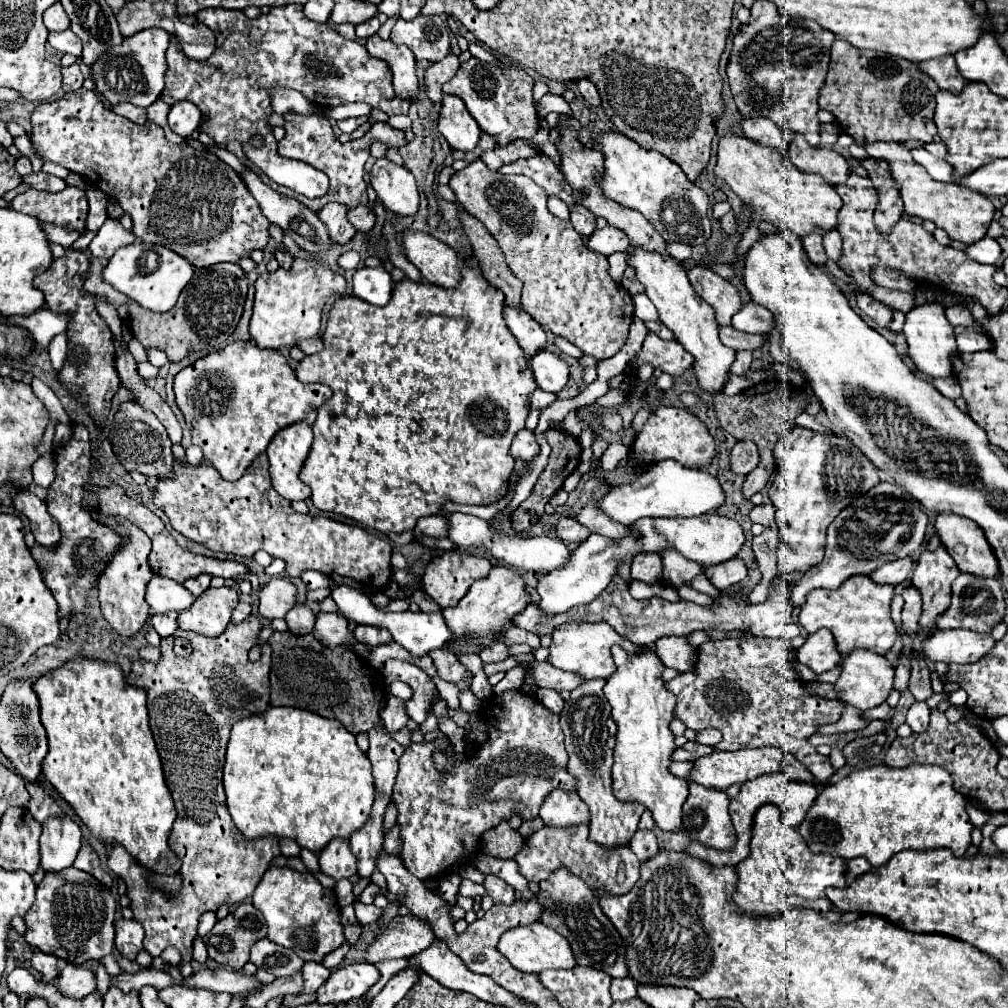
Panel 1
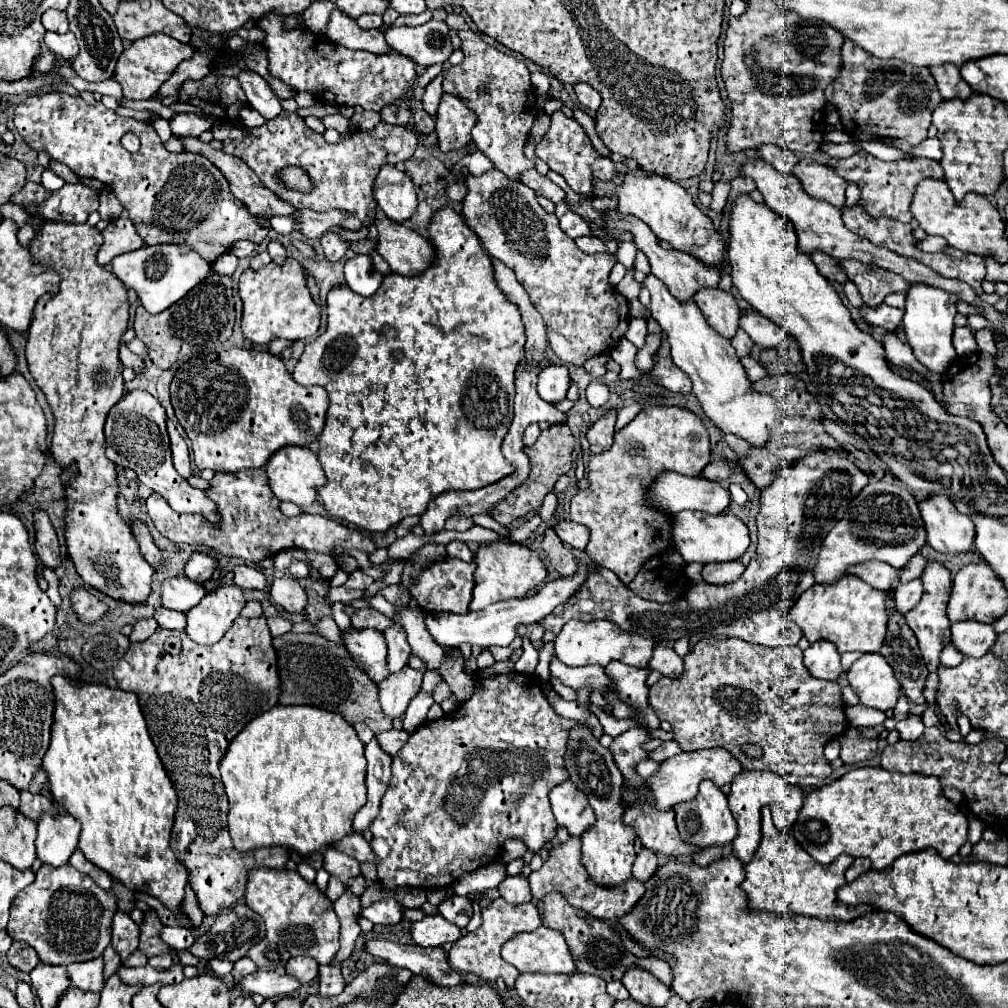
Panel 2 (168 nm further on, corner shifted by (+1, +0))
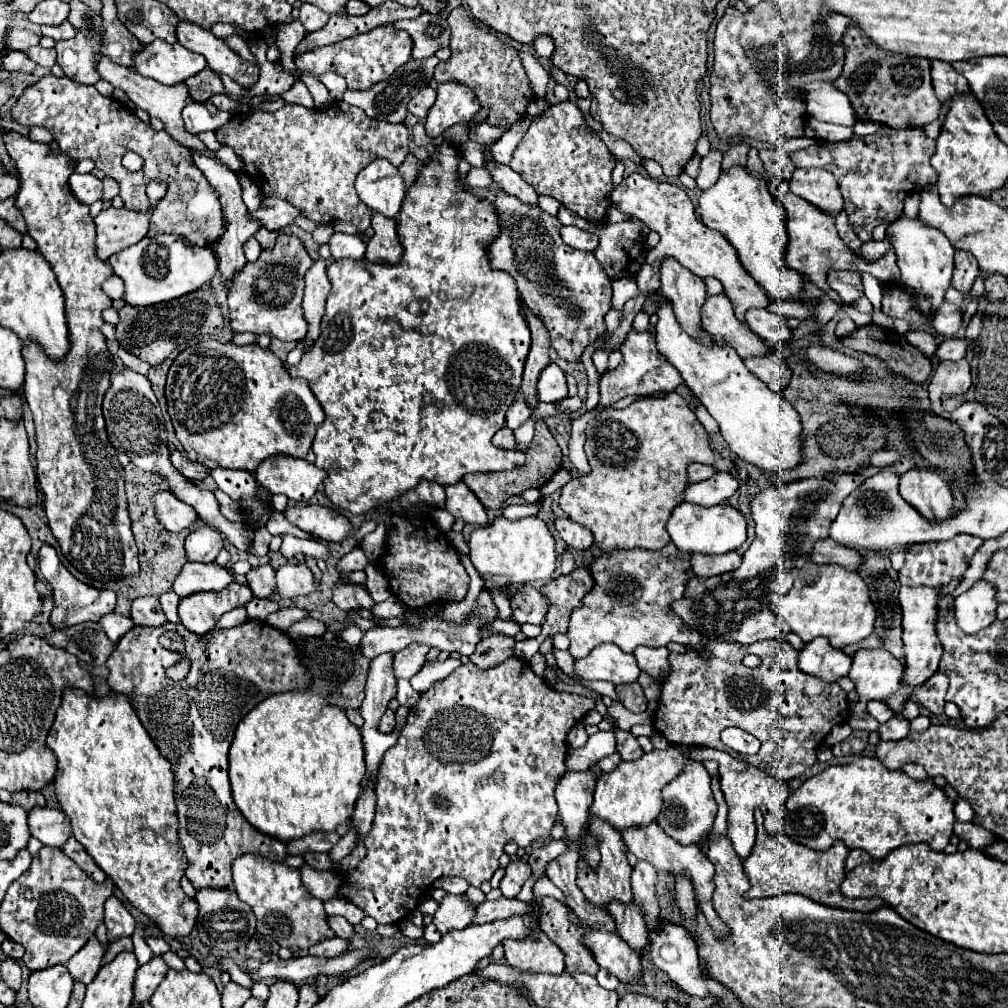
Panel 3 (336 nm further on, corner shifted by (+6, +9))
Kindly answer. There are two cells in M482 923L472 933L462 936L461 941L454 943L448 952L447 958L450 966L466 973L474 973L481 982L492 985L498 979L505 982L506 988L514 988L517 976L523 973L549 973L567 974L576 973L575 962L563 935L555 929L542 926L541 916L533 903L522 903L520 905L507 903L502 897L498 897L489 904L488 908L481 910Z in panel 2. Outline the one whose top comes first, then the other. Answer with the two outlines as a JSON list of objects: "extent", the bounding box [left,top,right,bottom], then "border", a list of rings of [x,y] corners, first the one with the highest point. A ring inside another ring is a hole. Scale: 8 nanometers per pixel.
[{"extent":[447,897,542,988],"border":[[[498,897],[489,904],[488,908],[481,910],[482,923],[472,933],[462,936],[461,941],[454,943],[453,948],[448,952],[447,958],[450,966],[466,973],[474,973],[481,982],[492,985],[498,979],[505,982],[506,988],[514,988],[519,970],[501,957],[502,945],[509,939],[530,932],[542,926],[541,916],[533,903],[522,903],[520,905],[507,903],[502,897]]]},{"extent":[501,926,576,974],"border":[[[541,926],[533,931],[515,935],[502,945],[501,957],[505,962],[514,965],[520,974],[549,973],[567,974],[576,973],[575,962],[563,935],[555,929]]]}]

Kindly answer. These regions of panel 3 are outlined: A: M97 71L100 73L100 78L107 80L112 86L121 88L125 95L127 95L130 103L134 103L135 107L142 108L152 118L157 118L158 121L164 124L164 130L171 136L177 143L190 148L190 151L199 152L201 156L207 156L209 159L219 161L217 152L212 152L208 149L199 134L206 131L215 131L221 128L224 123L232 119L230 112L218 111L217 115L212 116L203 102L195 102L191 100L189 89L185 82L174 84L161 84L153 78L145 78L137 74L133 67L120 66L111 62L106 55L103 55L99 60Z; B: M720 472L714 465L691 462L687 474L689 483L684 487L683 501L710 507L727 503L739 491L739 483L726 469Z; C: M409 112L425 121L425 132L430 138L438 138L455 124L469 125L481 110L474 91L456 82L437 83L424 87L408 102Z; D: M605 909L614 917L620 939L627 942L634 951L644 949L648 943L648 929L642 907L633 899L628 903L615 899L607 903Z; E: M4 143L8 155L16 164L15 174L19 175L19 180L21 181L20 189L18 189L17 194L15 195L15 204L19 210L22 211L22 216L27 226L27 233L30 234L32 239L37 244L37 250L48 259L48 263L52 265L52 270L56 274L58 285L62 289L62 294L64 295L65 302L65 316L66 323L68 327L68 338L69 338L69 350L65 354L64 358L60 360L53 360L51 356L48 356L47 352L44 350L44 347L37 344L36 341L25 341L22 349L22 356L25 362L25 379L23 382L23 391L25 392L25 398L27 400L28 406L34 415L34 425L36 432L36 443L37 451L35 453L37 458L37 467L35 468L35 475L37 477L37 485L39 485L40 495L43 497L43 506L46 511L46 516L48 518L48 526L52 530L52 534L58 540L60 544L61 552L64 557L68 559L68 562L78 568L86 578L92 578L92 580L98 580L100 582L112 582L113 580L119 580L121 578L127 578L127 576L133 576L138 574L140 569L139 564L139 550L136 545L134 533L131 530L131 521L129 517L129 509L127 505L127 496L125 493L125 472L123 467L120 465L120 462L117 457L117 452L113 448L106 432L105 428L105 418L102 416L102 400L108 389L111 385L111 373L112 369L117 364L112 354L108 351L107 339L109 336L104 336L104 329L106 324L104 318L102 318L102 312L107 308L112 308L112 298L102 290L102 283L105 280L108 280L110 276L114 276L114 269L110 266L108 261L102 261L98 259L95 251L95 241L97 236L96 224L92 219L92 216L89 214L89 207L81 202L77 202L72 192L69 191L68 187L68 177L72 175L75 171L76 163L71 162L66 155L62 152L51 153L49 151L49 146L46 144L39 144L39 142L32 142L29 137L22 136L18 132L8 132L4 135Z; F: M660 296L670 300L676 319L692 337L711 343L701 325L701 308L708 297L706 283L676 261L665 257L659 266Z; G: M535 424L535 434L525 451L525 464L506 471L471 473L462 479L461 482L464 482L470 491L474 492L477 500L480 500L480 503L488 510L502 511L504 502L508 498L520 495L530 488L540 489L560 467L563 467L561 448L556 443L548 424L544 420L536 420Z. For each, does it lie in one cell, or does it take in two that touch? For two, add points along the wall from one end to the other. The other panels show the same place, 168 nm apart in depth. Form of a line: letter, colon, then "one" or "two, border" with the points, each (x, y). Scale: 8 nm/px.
A: two, border (191, 100), (183, 106), (181, 117), (183, 125), (191, 133), (198, 135)
B: two, border (717, 469), (709, 477), (689, 483)
C: two, border (436, 84), (434, 87), (436, 93), (435, 100), (427, 111), (425, 120)
D: one
E: one
F: one
G: one

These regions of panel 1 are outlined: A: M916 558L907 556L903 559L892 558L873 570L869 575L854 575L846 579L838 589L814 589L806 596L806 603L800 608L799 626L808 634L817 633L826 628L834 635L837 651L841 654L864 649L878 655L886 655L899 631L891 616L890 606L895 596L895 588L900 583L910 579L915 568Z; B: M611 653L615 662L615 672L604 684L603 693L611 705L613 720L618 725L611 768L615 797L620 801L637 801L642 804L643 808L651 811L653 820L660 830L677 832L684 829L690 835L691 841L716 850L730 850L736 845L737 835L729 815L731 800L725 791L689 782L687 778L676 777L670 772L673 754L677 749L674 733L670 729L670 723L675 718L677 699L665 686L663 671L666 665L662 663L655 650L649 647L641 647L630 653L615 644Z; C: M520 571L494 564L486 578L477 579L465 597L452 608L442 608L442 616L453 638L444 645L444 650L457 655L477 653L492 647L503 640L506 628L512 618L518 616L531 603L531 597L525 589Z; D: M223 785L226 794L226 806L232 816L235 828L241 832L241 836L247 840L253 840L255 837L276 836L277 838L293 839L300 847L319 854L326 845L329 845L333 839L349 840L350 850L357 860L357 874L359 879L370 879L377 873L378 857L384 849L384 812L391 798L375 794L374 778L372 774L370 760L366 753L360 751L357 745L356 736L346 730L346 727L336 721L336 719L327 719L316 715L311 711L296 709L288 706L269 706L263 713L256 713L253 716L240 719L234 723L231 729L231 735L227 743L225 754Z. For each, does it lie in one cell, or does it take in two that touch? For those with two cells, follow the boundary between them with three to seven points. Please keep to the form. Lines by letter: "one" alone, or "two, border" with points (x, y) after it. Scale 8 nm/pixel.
A: two, border (869, 575), (869, 578), (875, 582), (888, 583), (893, 586)
B: two, border (689, 782), (688, 794), (682, 803), (681, 809), (681, 826), (683, 828)
C: one
D: two, border (376, 795), (370, 807), (369, 816), (349, 839)

